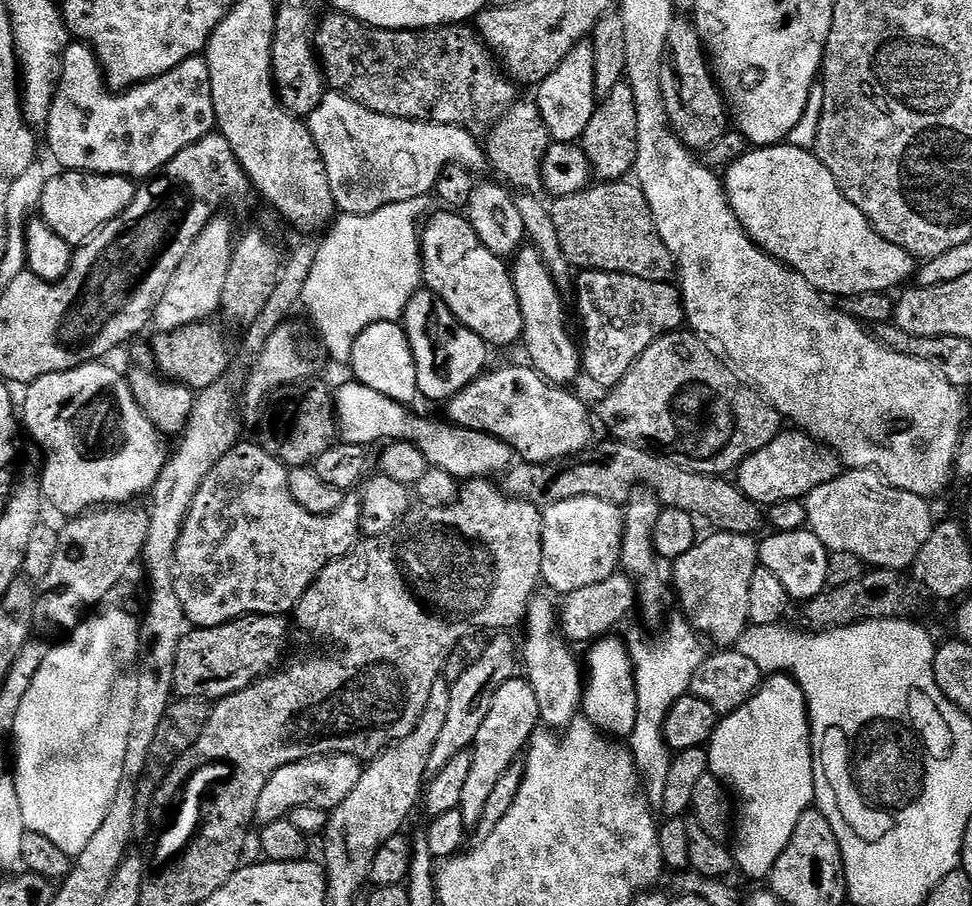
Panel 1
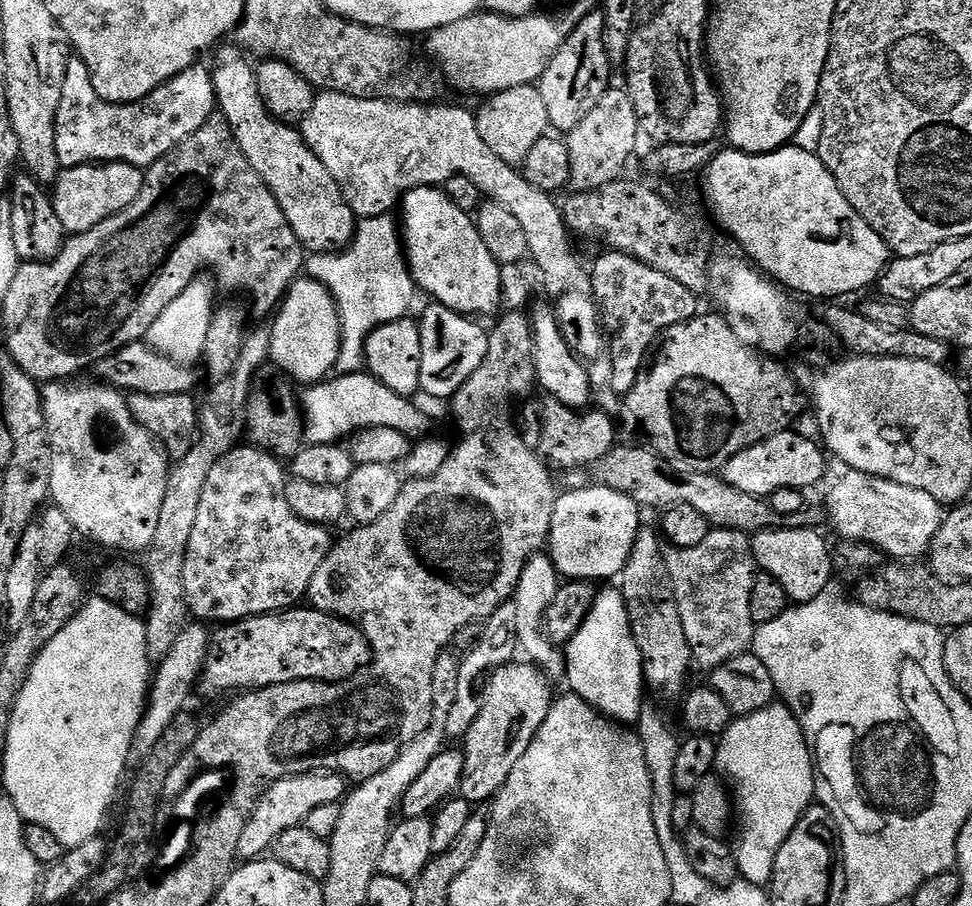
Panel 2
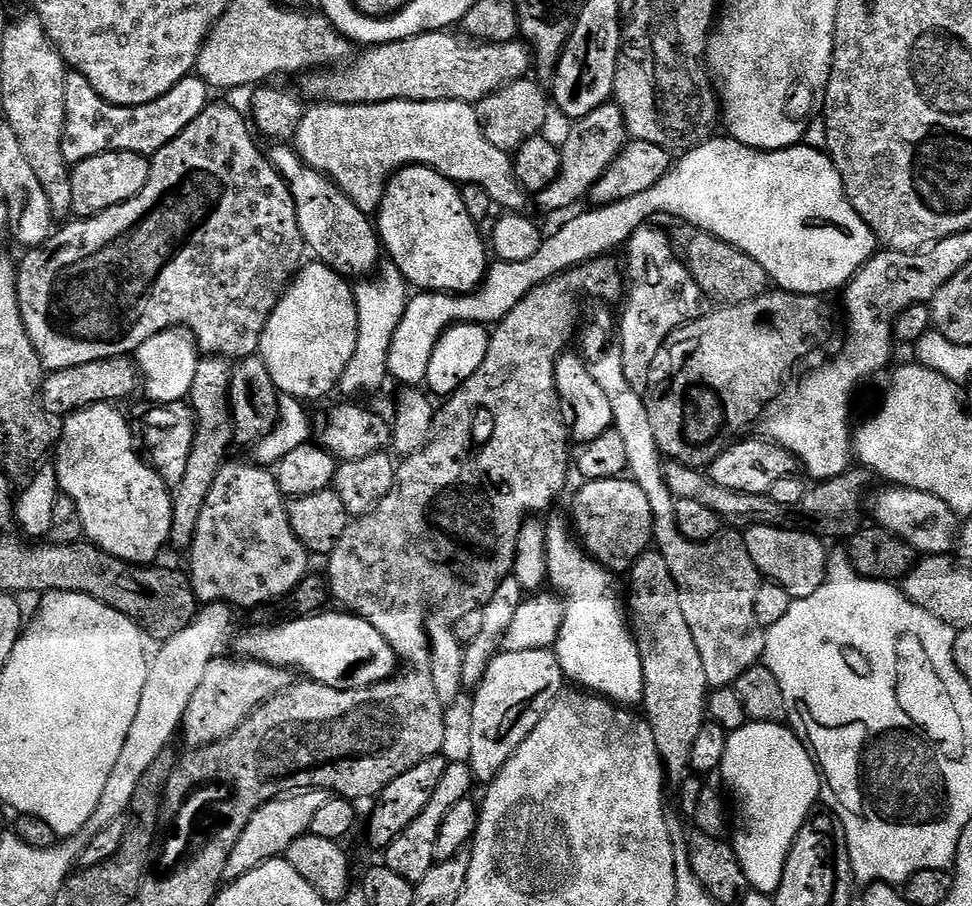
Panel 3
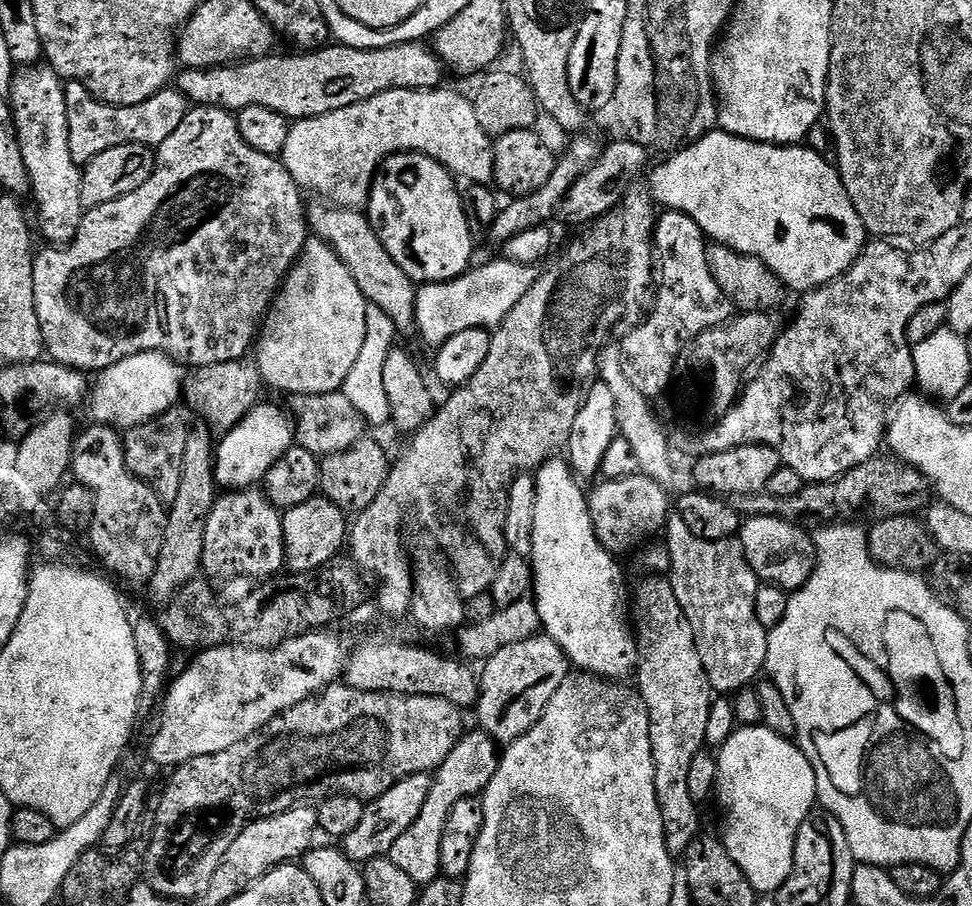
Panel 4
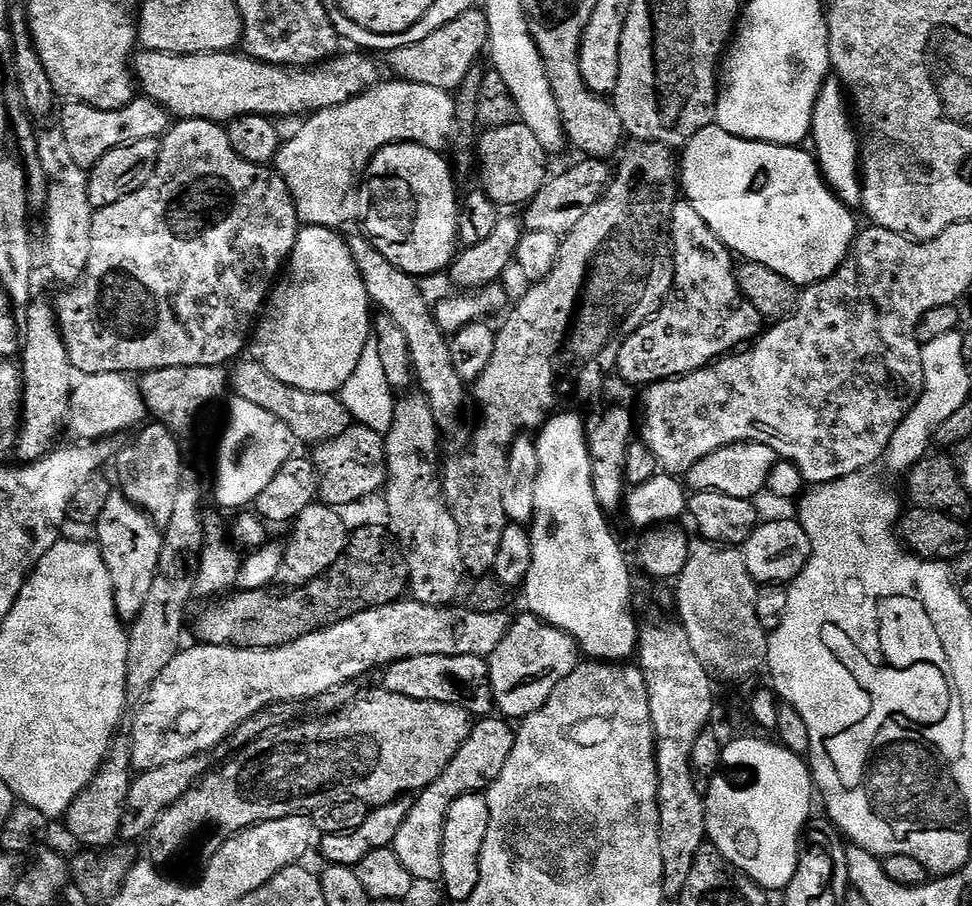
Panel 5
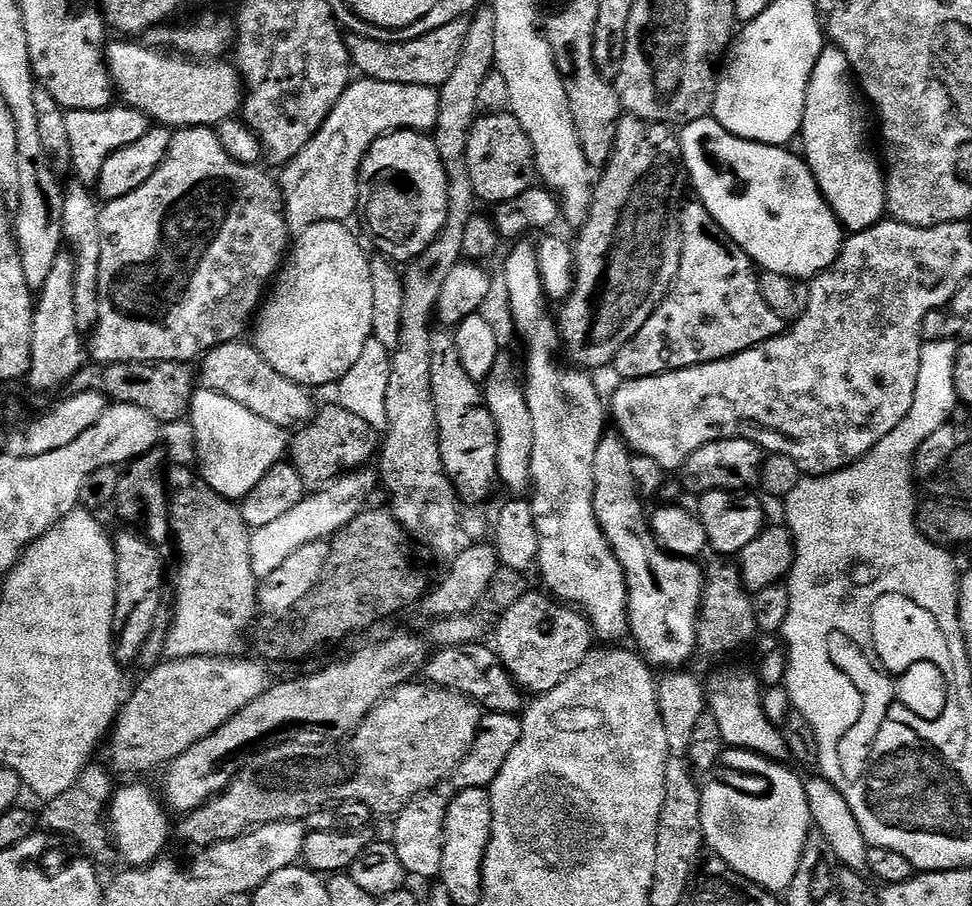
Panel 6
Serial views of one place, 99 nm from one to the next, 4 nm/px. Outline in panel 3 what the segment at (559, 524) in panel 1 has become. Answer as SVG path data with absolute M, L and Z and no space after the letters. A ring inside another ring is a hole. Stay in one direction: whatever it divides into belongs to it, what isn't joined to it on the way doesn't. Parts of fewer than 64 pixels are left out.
M617 478L615 480L590 480L581 483L580 493L572 504L572 512L576 515L574 532L585 552L598 561L603 568L613 574L627 573L642 553L649 551L652 539L652 511L650 498L631 478Z

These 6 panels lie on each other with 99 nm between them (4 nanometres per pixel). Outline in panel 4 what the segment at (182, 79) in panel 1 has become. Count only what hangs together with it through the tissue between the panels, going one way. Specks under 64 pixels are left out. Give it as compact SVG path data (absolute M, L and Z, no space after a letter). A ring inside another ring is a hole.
M65 83L66 118L70 121L70 158L81 166L89 164L102 150L110 150L114 146L127 144L145 144L147 148L157 149L178 126L182 126L182 118L186 118L190 102L183 92L175 87L163 88L154 98L146 98L146 102L138 102L138 106L114 106L103 104L94 98L86 86Z

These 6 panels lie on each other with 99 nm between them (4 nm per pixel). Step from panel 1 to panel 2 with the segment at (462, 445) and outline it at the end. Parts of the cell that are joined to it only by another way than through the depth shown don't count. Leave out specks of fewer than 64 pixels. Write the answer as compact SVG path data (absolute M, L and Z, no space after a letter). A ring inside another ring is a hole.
M361 370L345 376L336 374L319 384L303 389L299 395L305 421L316 423L317 444L335 444L351 437L362 428L389 428L409 438L420 438L428 428L428 416L409 397L394 394L390 386L378 382L367 371Z

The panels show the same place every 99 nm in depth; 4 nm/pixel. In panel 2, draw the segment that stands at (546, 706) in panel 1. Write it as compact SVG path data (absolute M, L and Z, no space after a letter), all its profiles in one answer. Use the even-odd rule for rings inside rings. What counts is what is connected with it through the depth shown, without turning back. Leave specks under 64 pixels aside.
M537 554L531 556L522 570L522 578L516 587L514 603L518 606L518 622L516 623L516 644L518 652L527 663L541 668L553 681L563 681L566 676L566 656L546 631L548 611L558 594L562 577L556 571L551 555Z

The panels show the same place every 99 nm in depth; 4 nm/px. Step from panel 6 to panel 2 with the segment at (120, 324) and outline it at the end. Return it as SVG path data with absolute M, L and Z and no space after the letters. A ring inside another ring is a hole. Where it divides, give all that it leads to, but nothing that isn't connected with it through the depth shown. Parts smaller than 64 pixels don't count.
M213 114L205 122L202 130L186 138L186 142L179 144L173 152L166 154L158 162L154 162L152 167L145 171L142 194L138 194L138 198L134 198L134 202L130 202L126 210L106 218L106 222L94 226L94 230L69 235L60 248L59 254L52 260L21 263L14 275L14 282L11 282L10 290L6 293L5 304L2 307L4 336L8 339L8 352L12 355L10 360L13 365L22 369L26 375L37 382L67 381L75 377L72 376L75 372L80 372L83 368L91 369L99 360L114 354L119 348L143 341L147 337L150 326L154 326L158 314L162 314L162 310L166 310L166 306L170 306L170 302L174 302L174 298L178 298L186 290L186 286L190 286L193 280L203 273L200 272L203 268L216 268L214 280L219 287L221 284L228 292L245 292L252 299L250 312L253 317L268 315L271 317L279 309L280 302L288 293L290 285L301 275L305 264L306 250L298 242L294 230L290 230L290 222L286 222L286 214L282 214L282 206L278 206L274 194L266 186L266 182L262 182L254 166L246 162L246 154L242 154L236 135L232 133L228 125L228 119L225 116Z

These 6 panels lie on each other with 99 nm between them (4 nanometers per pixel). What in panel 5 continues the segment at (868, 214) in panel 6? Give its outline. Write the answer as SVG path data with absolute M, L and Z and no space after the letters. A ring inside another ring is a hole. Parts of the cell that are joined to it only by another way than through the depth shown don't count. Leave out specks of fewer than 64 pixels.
M839 79L825 80L820 96L816 99L816 109L812 115L811 143L816 143L814 155L819 163L820 171L828 182L829 188L836 197L849 208L861 207L862 186L860 185L860 142L857 129L850 119L850 108L846 103L846 92Z

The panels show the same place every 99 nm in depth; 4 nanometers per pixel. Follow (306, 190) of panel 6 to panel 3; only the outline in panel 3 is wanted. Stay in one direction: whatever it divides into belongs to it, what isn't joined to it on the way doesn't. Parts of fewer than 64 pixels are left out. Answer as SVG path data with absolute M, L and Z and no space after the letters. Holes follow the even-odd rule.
M391 100L381 104L317 103L305 111L296 131L296 153L332 181L369 214L380 211L389 178L410 164L426 164L457 185L477 184L490 194L493 205L520 210L526 193L516 180L513 157L486 142L475 107L461 100L414 102Z

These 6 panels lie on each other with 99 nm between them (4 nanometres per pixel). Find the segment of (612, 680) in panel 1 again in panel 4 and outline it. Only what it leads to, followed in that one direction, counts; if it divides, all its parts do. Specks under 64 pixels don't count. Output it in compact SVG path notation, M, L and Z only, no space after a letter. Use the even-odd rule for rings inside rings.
M560 459L548 460L535 473L534 550L530 559L536 609L543 631L551 640L558 642L560 649L579 671L620 682L635 673L638 663L630 608L627 603L624 605L624 572L616 561L619 559L604 549L594 530L588 509L588 496L580 489L581 481L570 467L569 461Z

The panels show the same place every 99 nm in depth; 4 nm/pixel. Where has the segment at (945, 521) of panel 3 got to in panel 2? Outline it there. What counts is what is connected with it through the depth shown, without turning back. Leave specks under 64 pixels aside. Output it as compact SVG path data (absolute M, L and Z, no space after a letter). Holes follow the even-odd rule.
M851 470L832 488L828 496L828 512L832 515L832 524L841 532L844 540L860 541L872 544L885 557L896 562L912 562L929 555L934 538L942 526L945 509L926 490L914 490L914 486L902 486L898 482L883 480L880 476L867 476Z

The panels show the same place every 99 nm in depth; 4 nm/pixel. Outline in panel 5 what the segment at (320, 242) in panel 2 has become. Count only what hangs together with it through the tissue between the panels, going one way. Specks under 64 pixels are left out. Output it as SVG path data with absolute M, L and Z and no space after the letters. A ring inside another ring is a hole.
M357 234L348 240L350 254L358 266L358 274L362 274L362 282L366 282L368 298L383 315L394 318L394 323L406 334L406 346L410 346L410 358L415 383L420 383L419 395L428 399L430 410L434 414L434 422L441 429L452 428L460 420L464 412L464 388L466 382L454 370L450 358L450 340L438 326L433 305L428 305L424 292L419 288L417 277L408 276L386 254L382 254L367 238Z

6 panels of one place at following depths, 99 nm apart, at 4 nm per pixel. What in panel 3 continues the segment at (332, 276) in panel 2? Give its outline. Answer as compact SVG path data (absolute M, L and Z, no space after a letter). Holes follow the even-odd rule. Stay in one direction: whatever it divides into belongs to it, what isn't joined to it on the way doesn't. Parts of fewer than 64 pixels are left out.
M391 262L381 263L375 275L361 279L354 291L358 310L358 346L338 385L339 391L344 391L348 398L360 398L358 396L363 392L376 392L383 386L384 380L389 379L390 342L394 338L394 330L398 330L398 322L402 322L402 314L410 299L408 281L404 279L398 266Z

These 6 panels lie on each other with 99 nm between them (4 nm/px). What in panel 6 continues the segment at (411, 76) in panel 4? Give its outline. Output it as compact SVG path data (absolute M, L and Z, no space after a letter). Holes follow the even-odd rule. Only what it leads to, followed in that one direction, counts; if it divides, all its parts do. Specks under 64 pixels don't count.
M116 38L106 48L112 87L125 105L138 110L149 121L173 130L181 128L215 129L242 108L242 77L231 63L197 62L176 54L165 54L144 42Z

